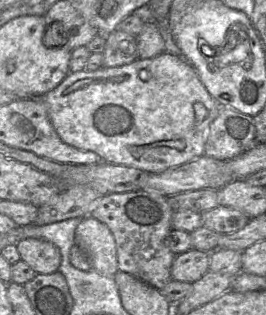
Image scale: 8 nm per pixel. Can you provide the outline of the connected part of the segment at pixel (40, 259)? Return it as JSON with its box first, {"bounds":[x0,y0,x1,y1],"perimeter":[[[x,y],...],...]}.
{"bounds":[16,238,61,274],"perimeter":[[[26,238],[16,243],[20,259],[37,274],[52,274],[58,271],[61,254],[57,246],[44,239]]]}

